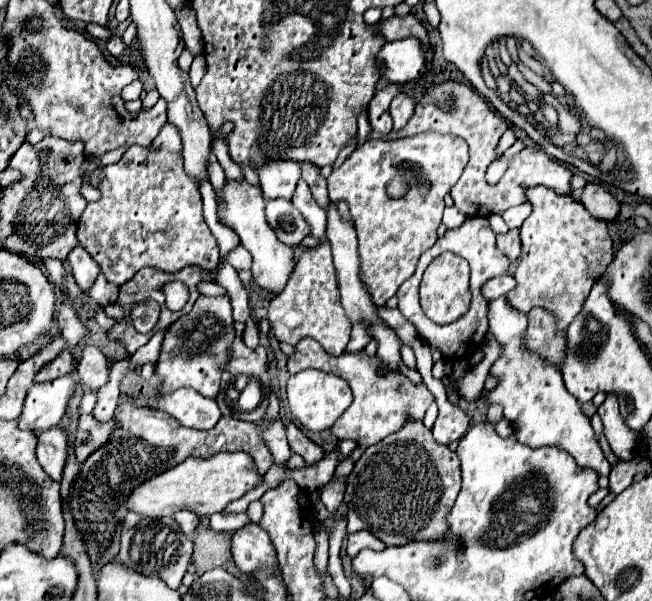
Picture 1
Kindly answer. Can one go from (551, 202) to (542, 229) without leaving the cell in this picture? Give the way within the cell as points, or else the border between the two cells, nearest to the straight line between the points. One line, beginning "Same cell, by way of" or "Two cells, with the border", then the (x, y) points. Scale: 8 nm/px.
Same cell, by way of (545, 216)

